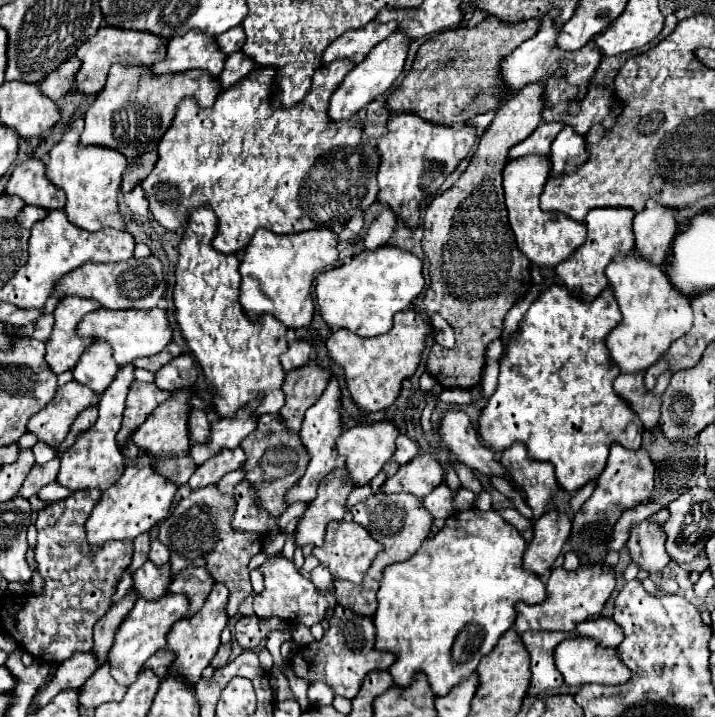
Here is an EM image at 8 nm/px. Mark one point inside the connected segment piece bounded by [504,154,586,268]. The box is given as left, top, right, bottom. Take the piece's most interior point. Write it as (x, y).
(546, 239)

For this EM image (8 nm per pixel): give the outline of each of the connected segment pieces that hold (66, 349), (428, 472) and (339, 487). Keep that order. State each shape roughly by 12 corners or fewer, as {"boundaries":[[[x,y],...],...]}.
{"boundaries":[[[68,296],[52,312],[44,356],[52,372],[72,370],[94,340],[76,324],[96,304]],[[420,454],[382,484],[382,494],[426,498],[444,480],[434,454]],[[344,468],[328,474],[294,530],[298,548],[320,546],[342,520],[352,486]]]}

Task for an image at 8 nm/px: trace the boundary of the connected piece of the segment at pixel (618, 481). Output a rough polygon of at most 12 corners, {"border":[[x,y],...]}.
{"border":[[612,446],[568,548],[606,568],[612,528],[654,492],[646,450]]}

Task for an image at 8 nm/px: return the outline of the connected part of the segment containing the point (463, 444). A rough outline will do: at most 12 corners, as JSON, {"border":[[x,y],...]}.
{"border":[[446,412],[438,436],[458,462],[504,476],[468,414]]}

